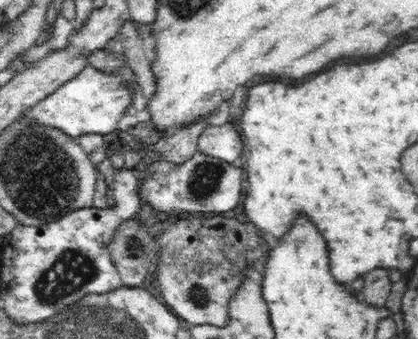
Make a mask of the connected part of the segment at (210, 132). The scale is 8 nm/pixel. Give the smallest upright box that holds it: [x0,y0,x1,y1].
[197,124,243,163]

